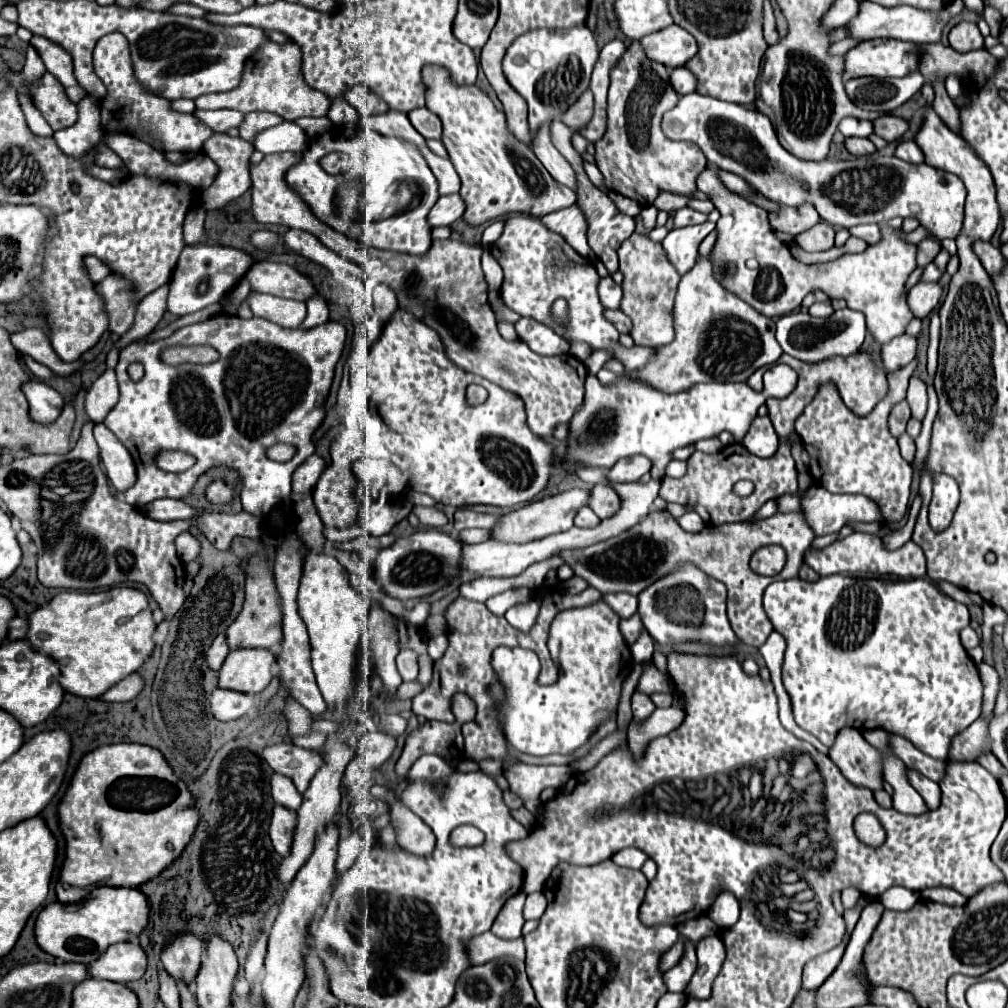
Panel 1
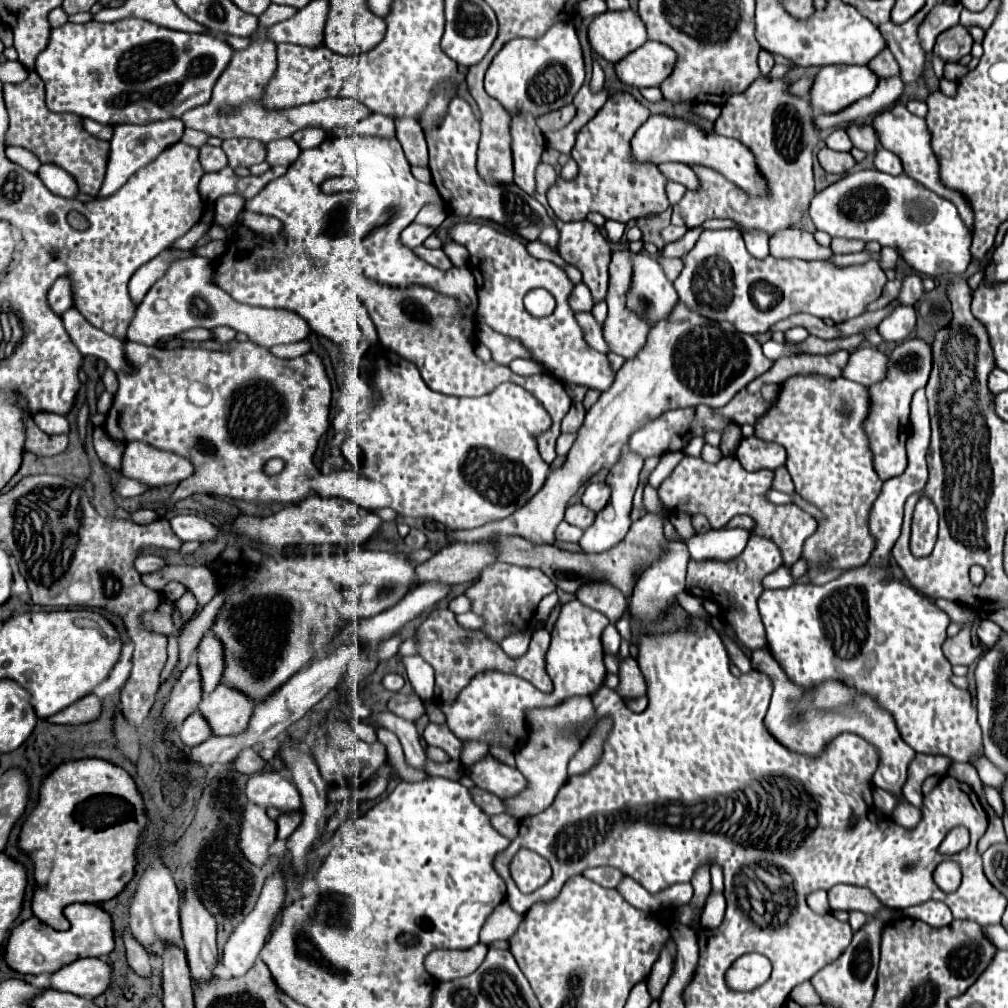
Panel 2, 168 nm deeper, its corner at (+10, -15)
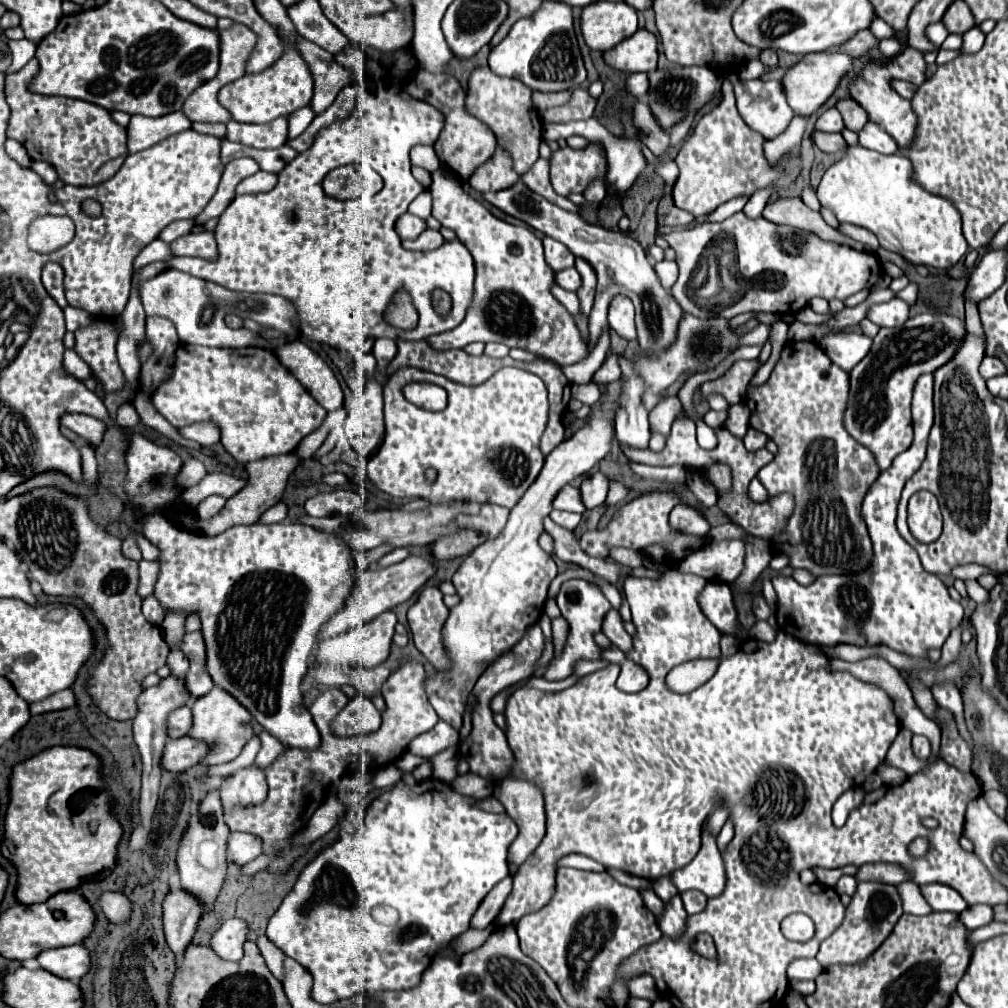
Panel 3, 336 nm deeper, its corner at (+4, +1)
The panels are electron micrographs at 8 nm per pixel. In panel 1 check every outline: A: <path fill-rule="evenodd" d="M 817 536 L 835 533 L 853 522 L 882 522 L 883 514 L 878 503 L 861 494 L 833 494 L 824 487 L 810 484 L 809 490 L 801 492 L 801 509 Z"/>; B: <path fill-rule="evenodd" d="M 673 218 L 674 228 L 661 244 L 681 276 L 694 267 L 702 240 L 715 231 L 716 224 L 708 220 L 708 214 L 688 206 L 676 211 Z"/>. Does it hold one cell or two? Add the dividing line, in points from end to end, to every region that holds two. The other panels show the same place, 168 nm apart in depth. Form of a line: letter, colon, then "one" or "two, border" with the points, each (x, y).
A: one
B: two, border (707, 220), (690, 224), (674, 228)

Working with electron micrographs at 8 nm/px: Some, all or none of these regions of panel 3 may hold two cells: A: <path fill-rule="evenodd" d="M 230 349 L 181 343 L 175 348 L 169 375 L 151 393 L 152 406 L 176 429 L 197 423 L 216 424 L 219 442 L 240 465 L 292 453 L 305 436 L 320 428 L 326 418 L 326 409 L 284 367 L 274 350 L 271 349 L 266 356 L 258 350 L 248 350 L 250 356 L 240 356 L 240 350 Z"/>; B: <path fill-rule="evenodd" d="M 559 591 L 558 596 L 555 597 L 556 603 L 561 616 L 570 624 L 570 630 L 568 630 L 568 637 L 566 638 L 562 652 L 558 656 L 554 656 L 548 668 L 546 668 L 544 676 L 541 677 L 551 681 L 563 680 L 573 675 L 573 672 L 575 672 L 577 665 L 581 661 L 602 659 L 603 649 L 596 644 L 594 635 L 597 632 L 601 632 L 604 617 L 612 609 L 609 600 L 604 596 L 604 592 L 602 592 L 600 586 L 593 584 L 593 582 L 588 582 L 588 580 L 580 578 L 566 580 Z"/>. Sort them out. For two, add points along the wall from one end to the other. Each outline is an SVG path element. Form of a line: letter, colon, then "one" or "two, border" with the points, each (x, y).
A: one
B: one

